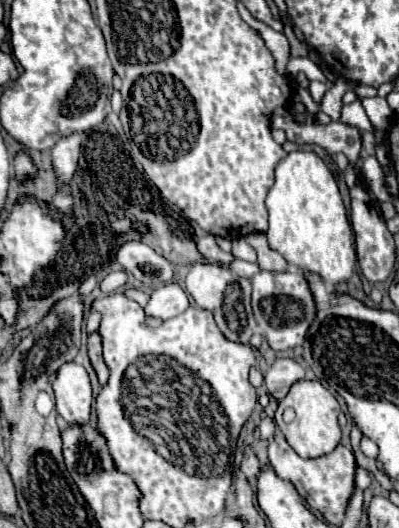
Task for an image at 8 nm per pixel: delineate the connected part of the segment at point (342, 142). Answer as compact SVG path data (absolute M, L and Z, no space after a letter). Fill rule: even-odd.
M292 113L272 115L272 129L282 129L286 137L296 143L322 145L330 155L344 153L354 165L354 175L362 175L362 169L358 169L358 155L362 149L360 129L354 129L342 121L332 121L330 125L314 125L312 121L298 123Z

